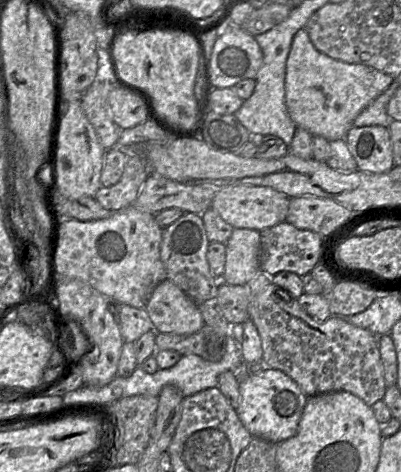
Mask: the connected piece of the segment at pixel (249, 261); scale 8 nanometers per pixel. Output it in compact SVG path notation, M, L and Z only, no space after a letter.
M234 228L225 244L226 261L222 279L229 285L246 285L260 271L260 231Z

